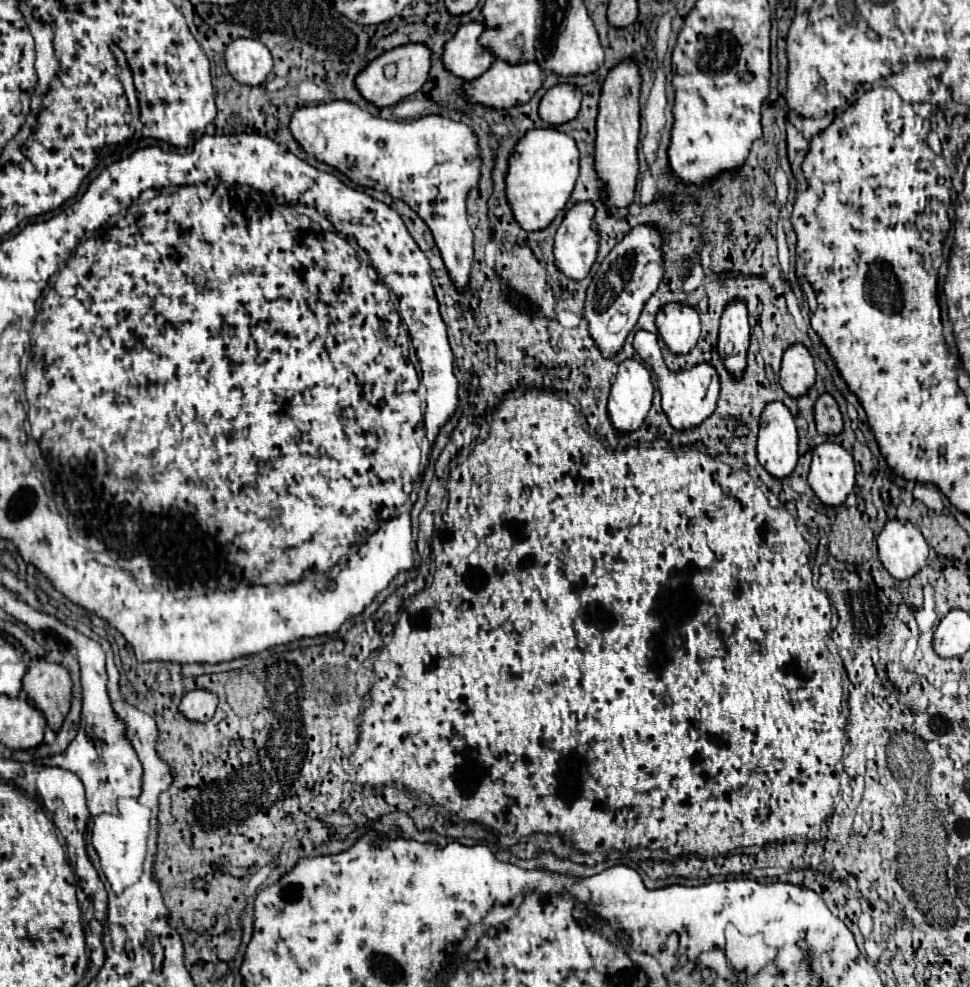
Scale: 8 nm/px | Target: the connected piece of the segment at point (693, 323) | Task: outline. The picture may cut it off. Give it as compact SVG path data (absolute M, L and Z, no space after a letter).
M680 302L666 304L656 318L656 326L666 346L674 354L688 354L700 338L700 316L696 308Z

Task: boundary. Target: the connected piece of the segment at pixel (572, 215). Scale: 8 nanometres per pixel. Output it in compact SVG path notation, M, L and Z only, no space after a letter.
M590 200L578 202L572 210L566 212L558 232L556 232L556 242L554 242L554 256L556 256L556 266L574 280L582 280L588 276L592 264L596 262L598 248L600 248L600 232L594 228L594 218L596 218L596 208Z

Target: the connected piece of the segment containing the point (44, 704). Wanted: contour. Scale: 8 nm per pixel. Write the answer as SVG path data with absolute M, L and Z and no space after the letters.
M38 658L30 664L22 682L28 700L44 712L48 726L56 732L62 726L72 702L70 672L62 664Z

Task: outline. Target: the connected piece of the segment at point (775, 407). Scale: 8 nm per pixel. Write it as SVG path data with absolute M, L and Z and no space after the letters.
M768 402L760 416L758 460L776 478L792 474L798 462L796 424L782 402Z

